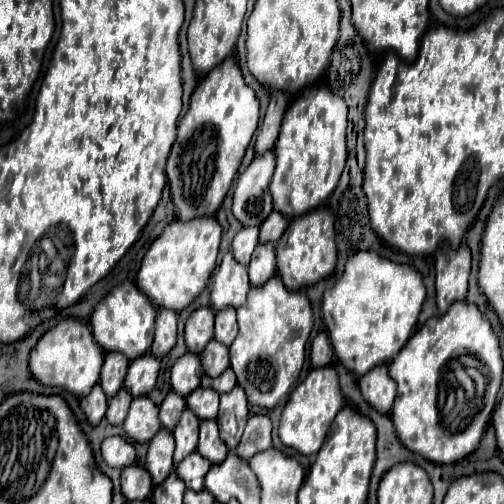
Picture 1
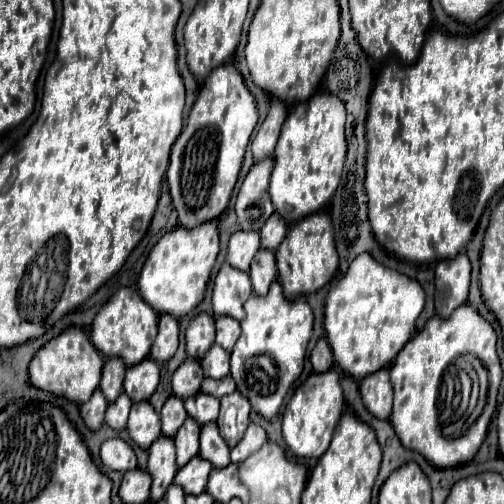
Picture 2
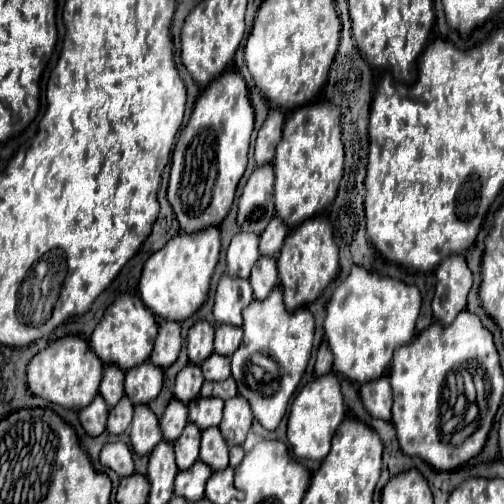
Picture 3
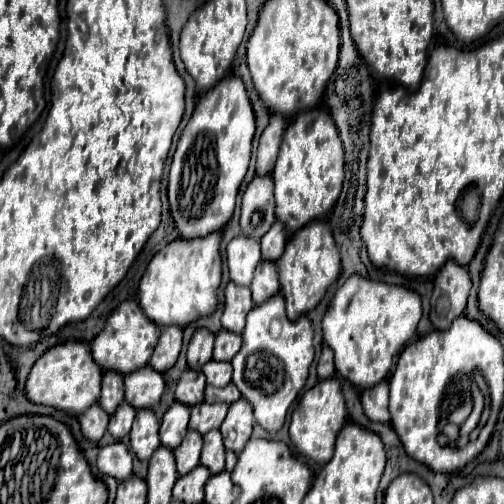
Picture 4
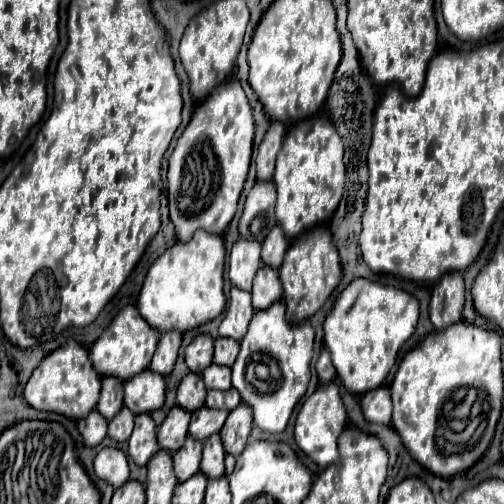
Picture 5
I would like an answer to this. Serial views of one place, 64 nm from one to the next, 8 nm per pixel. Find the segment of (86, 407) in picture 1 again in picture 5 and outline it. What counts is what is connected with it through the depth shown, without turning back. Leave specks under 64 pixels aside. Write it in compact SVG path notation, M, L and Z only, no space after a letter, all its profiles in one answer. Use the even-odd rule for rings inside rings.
M92 410L86 418L78 420L78 430L80 430L86 446L96 446L104 440L104 436L108 432L108 420L98 410Z

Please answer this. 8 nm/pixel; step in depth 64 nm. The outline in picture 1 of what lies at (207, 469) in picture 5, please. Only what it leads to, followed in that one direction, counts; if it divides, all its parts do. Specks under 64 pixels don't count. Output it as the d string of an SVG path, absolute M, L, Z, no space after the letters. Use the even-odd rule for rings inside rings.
M202 420L200 424L200 442L198 452L208 458L212 464L218 464L228 454L228 446L220 438L220 428L216 420Z

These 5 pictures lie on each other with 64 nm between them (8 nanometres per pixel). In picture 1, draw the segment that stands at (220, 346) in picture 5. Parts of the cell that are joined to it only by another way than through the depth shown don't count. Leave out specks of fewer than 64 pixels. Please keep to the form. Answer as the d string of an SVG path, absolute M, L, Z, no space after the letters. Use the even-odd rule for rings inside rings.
M232 306L216 312L216 328L214 328L214 338L226 346L232 344L236 338L236 310Z

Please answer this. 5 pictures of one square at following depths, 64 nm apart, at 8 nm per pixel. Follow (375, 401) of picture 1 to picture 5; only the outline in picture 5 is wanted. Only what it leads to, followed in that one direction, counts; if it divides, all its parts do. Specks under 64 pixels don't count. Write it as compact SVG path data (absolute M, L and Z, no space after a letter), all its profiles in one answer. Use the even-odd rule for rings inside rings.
M380 386L380 388L374 388L372 392L362 394L360 404L364 410L364 418L368 422L384 424L384 426L390 424L392 402L390 402L390 390L386 386Z

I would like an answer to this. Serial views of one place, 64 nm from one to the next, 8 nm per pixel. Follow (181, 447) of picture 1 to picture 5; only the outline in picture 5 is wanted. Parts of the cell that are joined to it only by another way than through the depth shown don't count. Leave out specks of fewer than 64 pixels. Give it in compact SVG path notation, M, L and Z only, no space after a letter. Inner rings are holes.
M188 436L184 446L174 454L174 470L180 482L188 480L188 476L194 476L200 470L200 458L202 458L202 442Z

